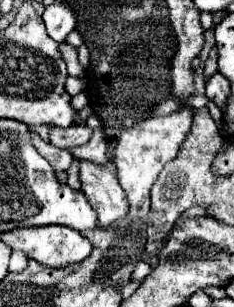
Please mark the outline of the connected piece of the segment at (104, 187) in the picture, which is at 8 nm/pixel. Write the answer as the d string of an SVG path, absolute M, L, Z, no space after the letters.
M80 159L78 165L82 185L80 189L98 213L98 225L110 227L114 221L128 213L128 201L116 179L116 173L112 173L106 165L84 159Z

